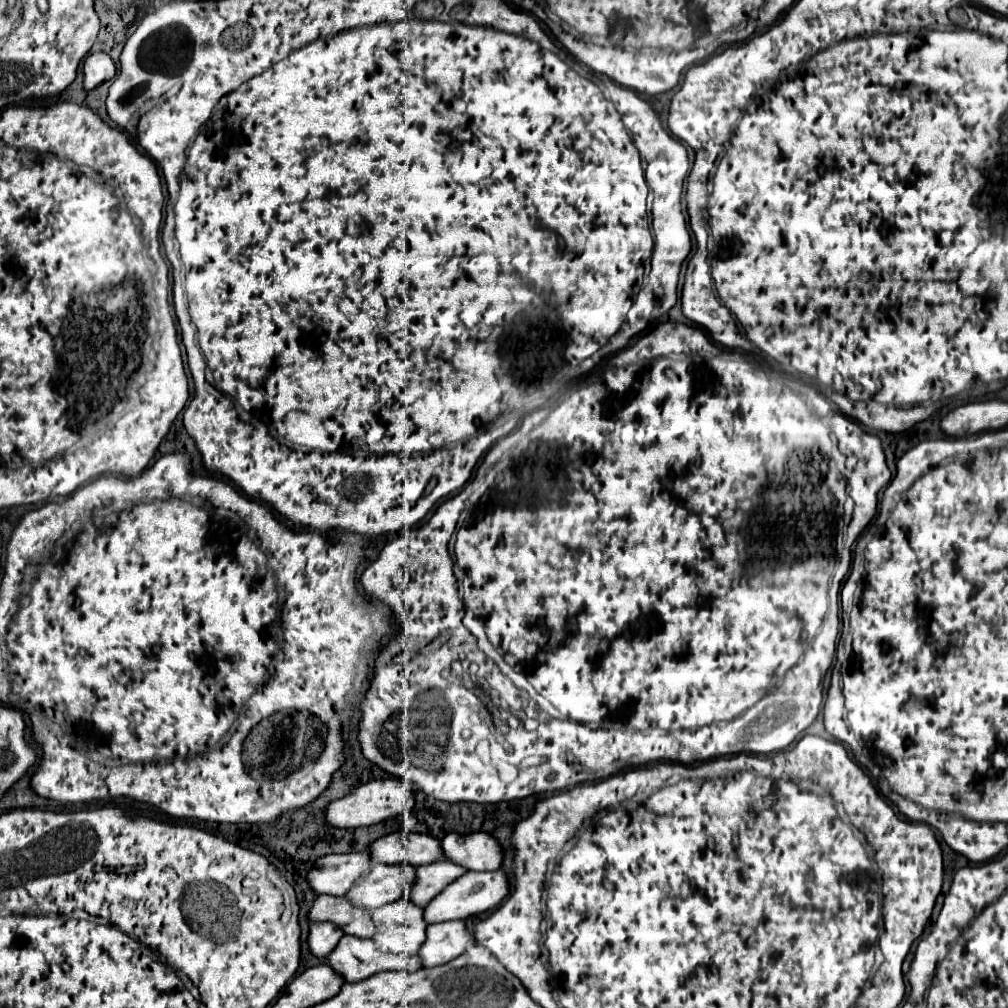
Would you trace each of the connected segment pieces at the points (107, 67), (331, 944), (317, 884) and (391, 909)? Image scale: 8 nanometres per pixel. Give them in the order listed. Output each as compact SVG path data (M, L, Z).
M92 53L84 61L84 89L92 91L104 81L110 81L116 75L116 65L108 53Z
M320 921L320 923L312 923L310 927L310 937L308 937L308 945L310 945L310 951L316 955L316 957L326 957L334 951L334 947L338 945L340 937L344 935L344 931L330 923L330 921Z
M344 853L344 855L324 855L316 861L314 869L308 875L310 887L322 895L346 895L350 887L372 867L372 855L362 853Z
M404 897L400 901L388 903L384 907L372 909L370 917L372 917L374 925L378 927L376 943L380 945L382 951L388 951L388 953L404 953L404 951L408 951L410 955L416 955L420 951L420 945L424 943L426 927L428 927L428 923L424 921L424 909L422 907L412 905L412 901L408 901Z

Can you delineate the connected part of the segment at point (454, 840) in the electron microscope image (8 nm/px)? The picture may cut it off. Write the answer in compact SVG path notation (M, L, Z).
M448 833L442 839L446 859L464 865L470 871L494 871L504 861L504 849L500 841L490 833Z

